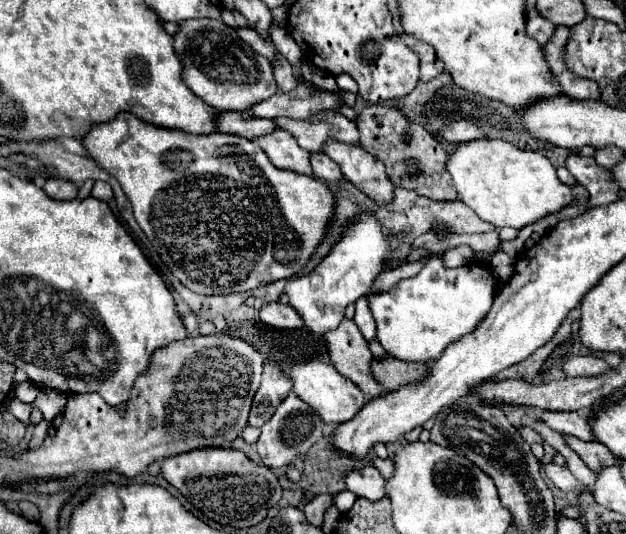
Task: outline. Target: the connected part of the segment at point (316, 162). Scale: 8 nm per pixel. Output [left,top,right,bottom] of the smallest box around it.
[312,154,344,186]

